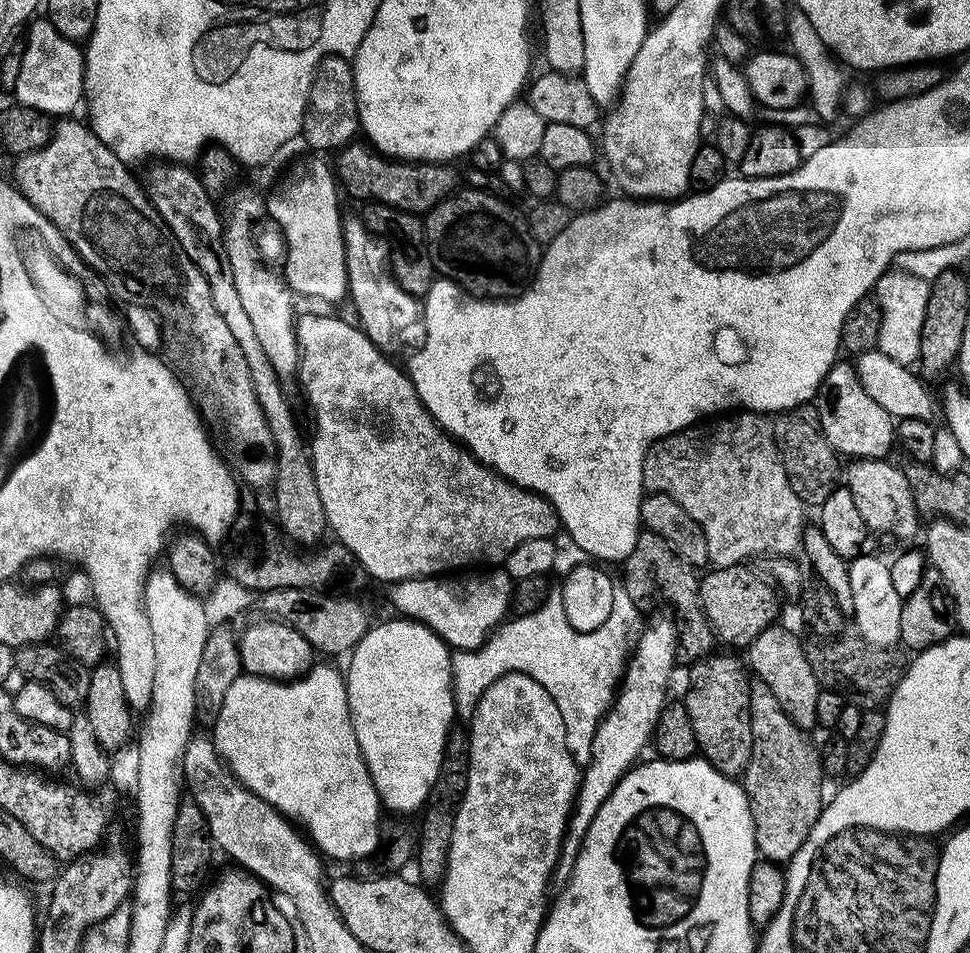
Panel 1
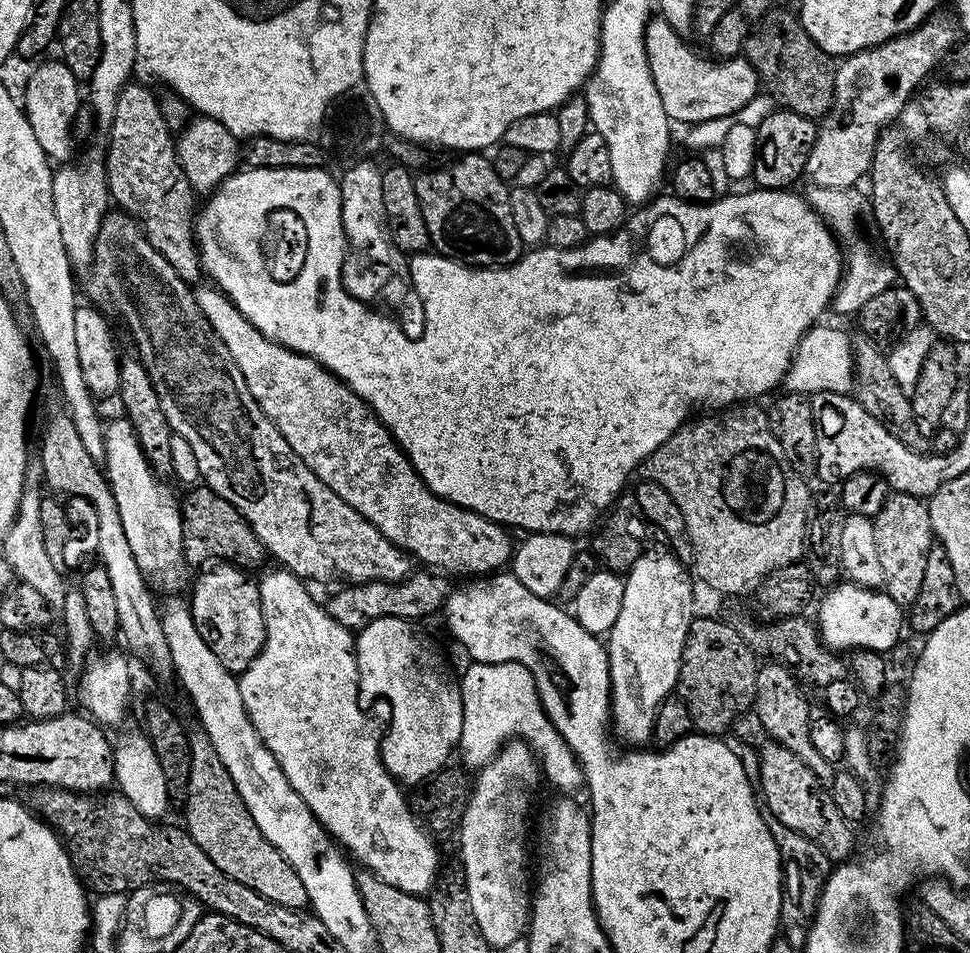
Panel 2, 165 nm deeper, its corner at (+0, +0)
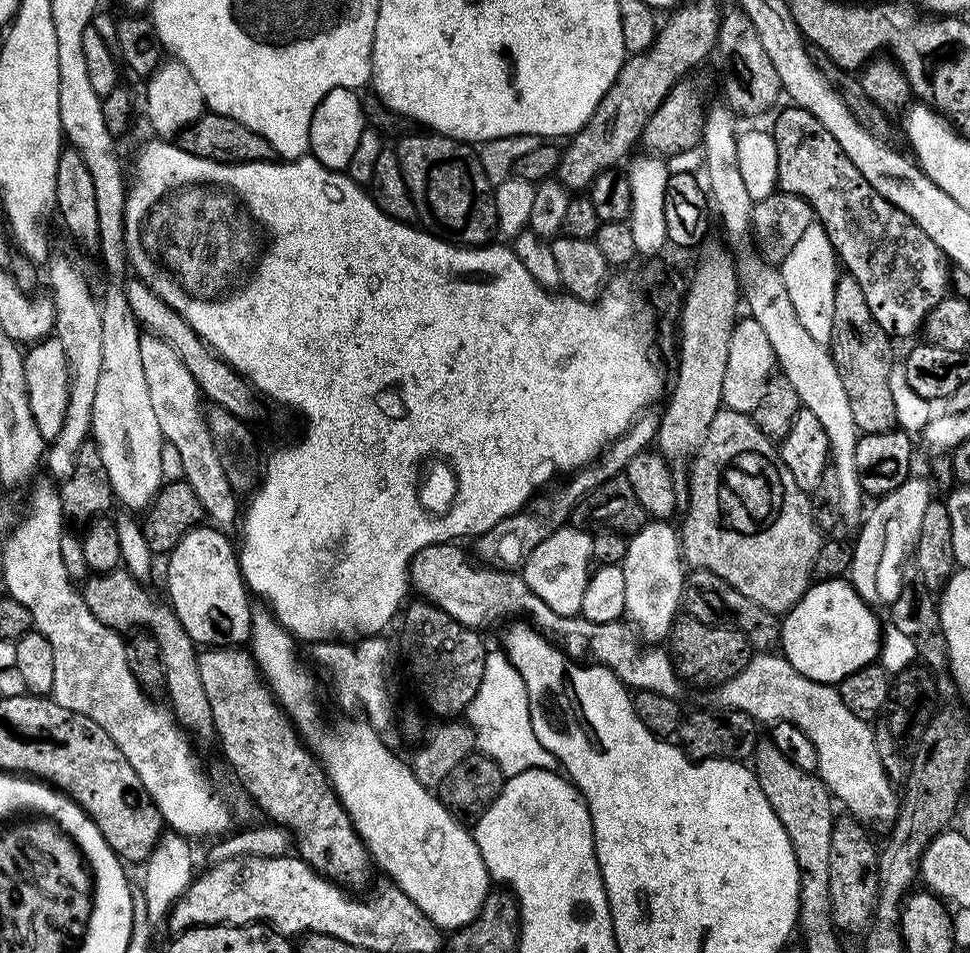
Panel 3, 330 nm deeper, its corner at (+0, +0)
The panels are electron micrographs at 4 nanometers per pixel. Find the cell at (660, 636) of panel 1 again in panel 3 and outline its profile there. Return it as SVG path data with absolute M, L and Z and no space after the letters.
M652 520L642 530L631 533L620 563L626 585L624 611L635 631L648 642L667 641L684 599L686 568L682 563L679 535L672 526L667 520Z

